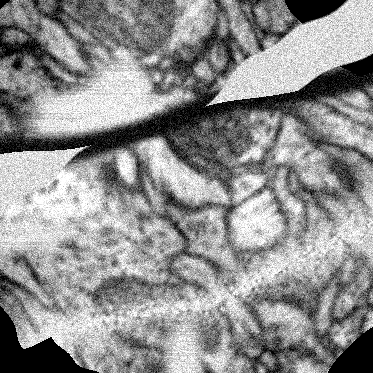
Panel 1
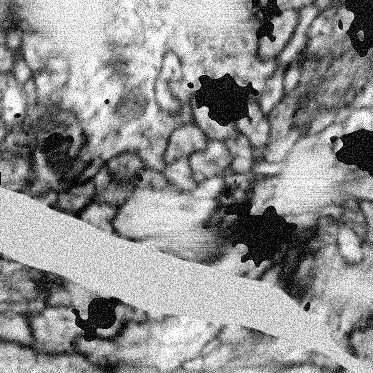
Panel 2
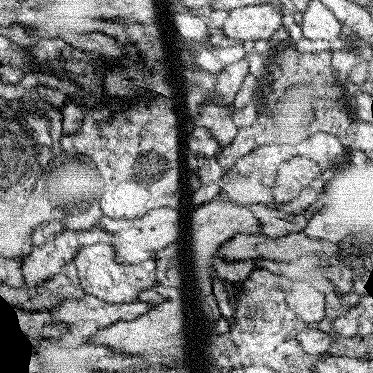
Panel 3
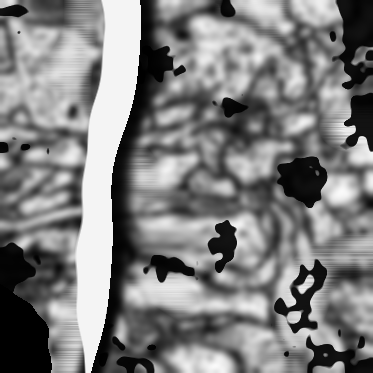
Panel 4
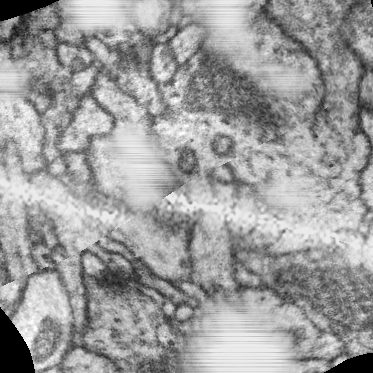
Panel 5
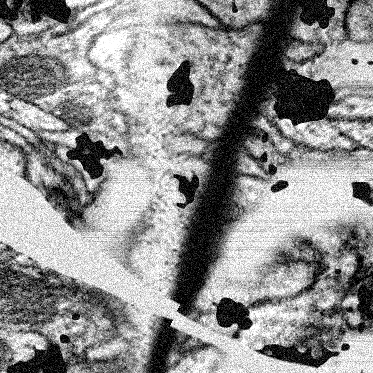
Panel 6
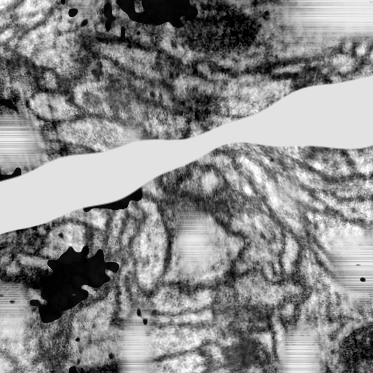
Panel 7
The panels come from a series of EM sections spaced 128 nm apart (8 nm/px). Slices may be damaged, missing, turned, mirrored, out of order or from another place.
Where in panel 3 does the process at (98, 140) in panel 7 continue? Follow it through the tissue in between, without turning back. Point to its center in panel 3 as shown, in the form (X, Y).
(138, 240)

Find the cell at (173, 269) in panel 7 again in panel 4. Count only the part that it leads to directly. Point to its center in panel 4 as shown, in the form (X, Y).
(246, 241)

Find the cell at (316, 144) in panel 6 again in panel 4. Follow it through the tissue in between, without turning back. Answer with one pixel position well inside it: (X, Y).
(68, 152)

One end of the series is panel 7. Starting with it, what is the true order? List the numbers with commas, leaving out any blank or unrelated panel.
7, 4, 6, 1, 5, 2, 3

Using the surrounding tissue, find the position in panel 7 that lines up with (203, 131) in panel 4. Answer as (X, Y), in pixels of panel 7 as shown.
(178, 120)

